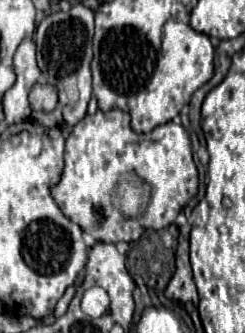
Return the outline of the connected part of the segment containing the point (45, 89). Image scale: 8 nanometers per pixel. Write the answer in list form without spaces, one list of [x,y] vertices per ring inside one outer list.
[[[35,84],[29,92],[29,102],[35,112],[51,112],[59,102],[59,92],[51,84]]]

